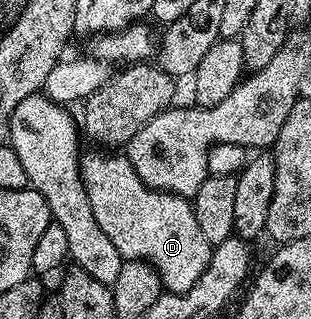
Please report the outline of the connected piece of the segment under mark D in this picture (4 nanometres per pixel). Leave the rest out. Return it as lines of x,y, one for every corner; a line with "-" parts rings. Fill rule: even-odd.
119,151
84,152
79,158
83,194
89,199
97,227
109,235
120,257
129,261
148,261
157,271
164,290
184,293
201,279
213,246
197,223
194,204
181,195
149,187
133,171
131,161

